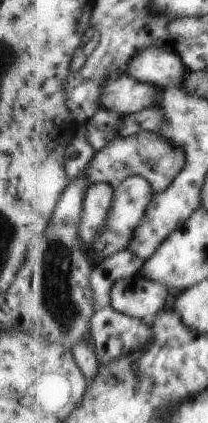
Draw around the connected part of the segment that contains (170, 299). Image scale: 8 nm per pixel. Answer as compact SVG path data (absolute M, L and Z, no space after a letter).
M140 271L128 280L119 280L111 297L118 312L141 318L149 325L156 320L158 312L174 304L174 294L169 287L149 281Z

